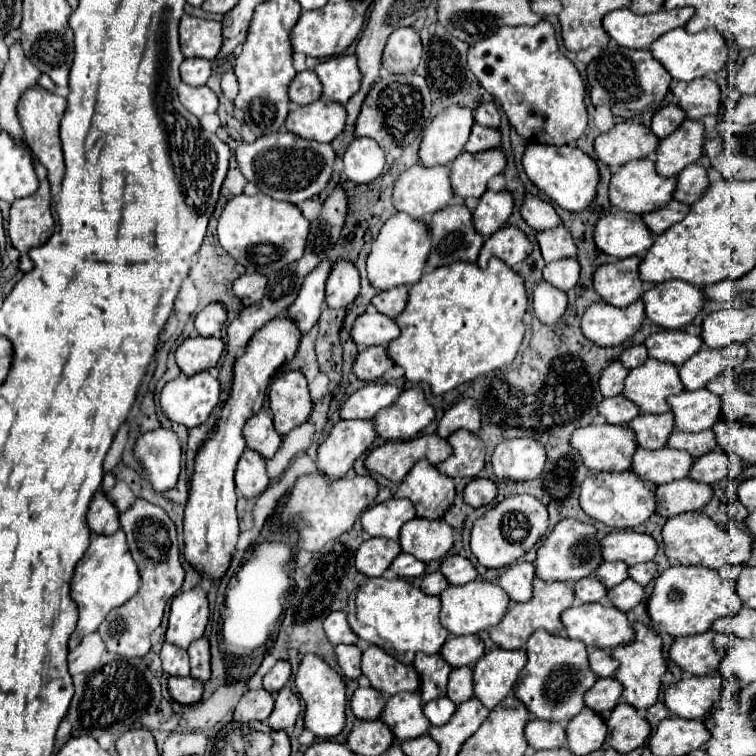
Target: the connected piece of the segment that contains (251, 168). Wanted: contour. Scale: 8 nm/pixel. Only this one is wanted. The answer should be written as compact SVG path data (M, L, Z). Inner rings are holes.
M276 131L258 137L254 143L242 143L236 149L236 159L242 175L256 183L264 195L298 205L326 189L334 171L336 151L330 143L302 139L290 131Z

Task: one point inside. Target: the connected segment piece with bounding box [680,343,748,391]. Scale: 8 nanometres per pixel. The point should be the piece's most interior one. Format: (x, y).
(709, 363)

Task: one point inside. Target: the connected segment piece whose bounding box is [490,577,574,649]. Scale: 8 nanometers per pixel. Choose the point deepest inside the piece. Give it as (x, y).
(543, 611)

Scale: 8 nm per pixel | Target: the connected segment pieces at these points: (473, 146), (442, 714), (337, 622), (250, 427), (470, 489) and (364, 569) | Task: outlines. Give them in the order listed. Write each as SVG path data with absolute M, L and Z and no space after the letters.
M474 123L472 135L466 143L466 151L478 153L478 151L486 151L486 149L492 149L498 145L500 145L500 129L492 129L492 127L484 127L484 125Z
M440 697L424 705L424 715L430 719L432 725L446 725L456 711L456 705L448 697Z
M336 611L336 613L330 613L326 619L324 619L324 631L326 631L326 637L332 645L340 645L340 643L346 643L346 645L356 645L358 643L358 637L356 633L350 629L348 621L346 621L346 613L342 611Z
M264 409L246 421L242 433L248 449L260 453L264 459L272 459L282 441L282 437L274 431L270 413Z
M472 479L464 489L464 501L472 507L488 505L496 499L498 485L492 479Z
M368 539L356 551L356 569L368 577L382 577L400 553L402 547L398 541Z

